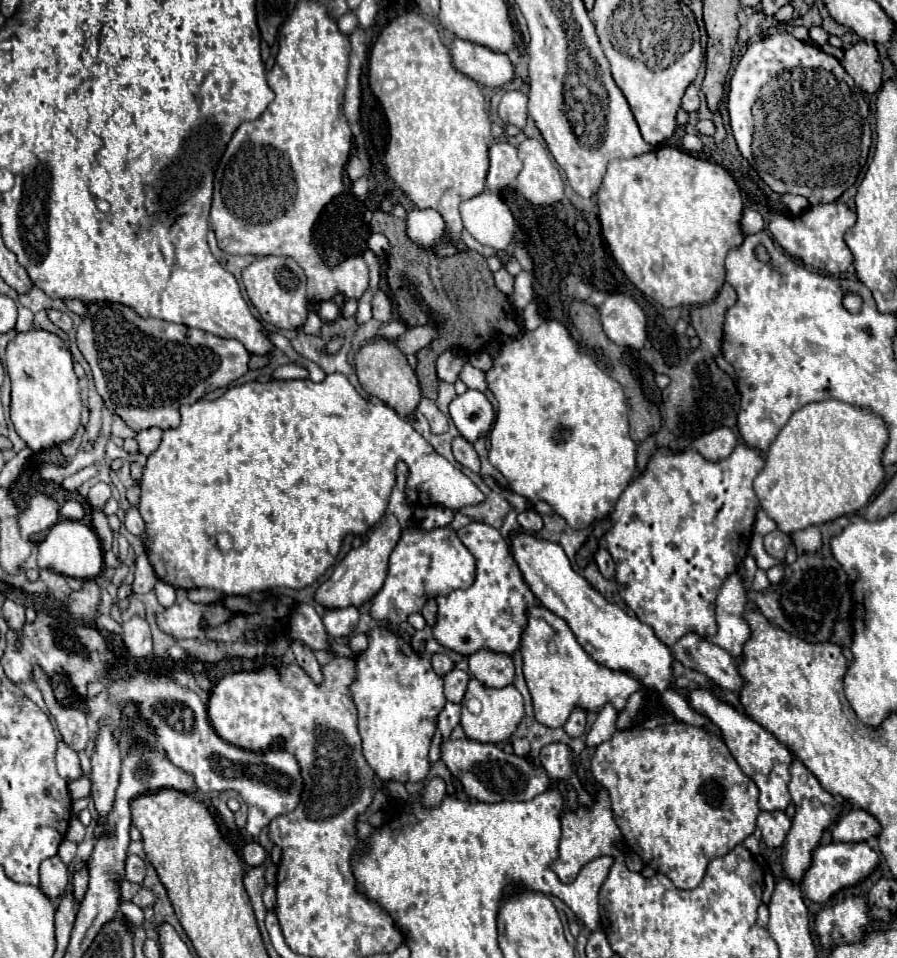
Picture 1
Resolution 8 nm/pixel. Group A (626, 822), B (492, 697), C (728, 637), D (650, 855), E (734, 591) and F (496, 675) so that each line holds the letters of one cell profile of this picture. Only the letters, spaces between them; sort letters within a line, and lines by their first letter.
A D
B
C E
F

